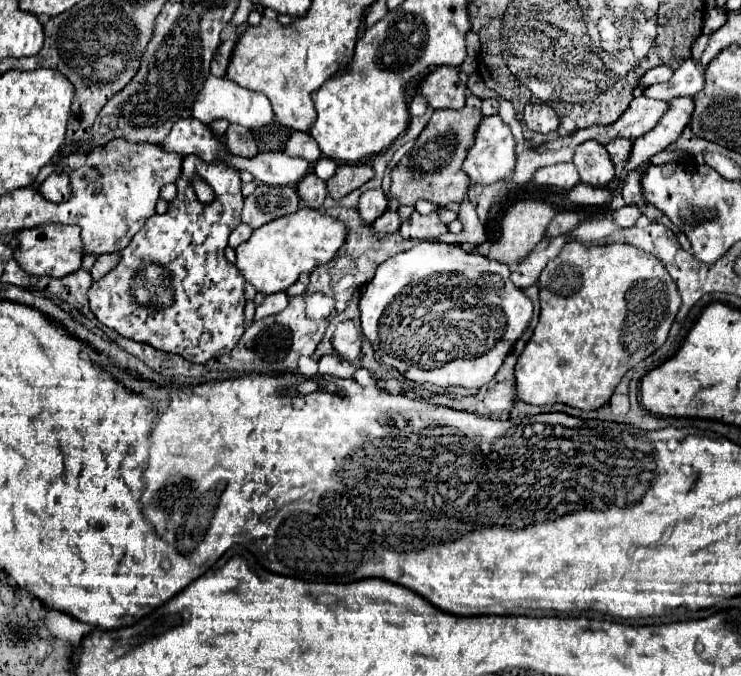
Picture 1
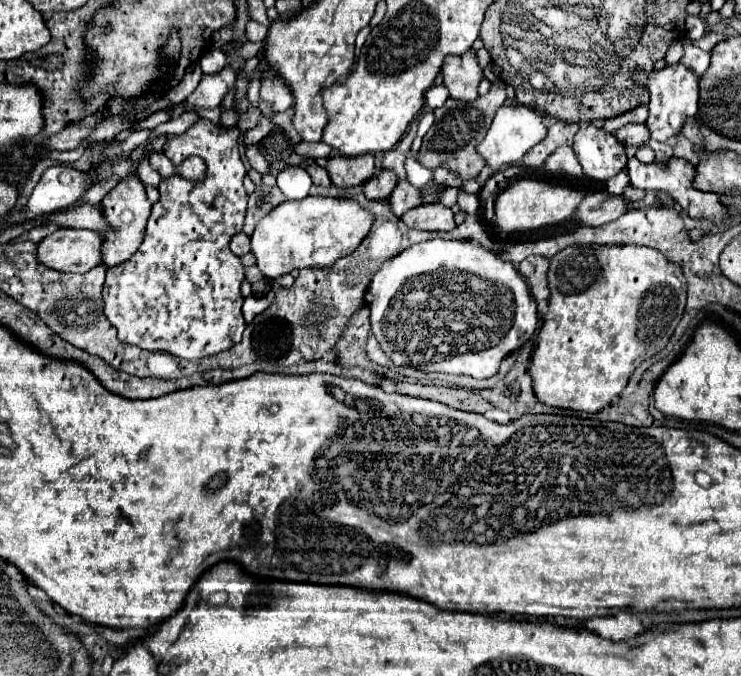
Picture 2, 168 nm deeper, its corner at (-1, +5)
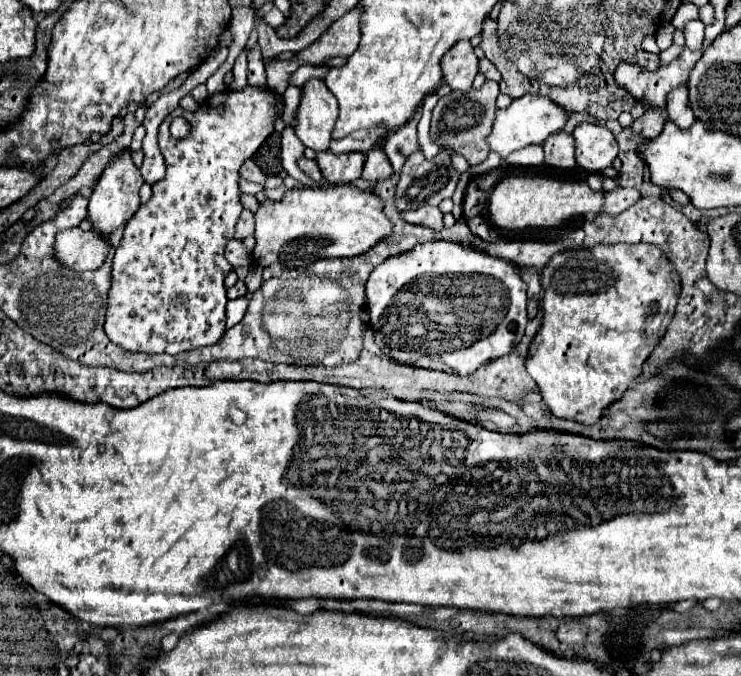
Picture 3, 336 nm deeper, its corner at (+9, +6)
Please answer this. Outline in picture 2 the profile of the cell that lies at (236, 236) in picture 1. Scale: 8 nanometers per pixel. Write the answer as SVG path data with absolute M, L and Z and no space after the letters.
M246 233L234 235L232 241L230 241L230 249L232 249L238 257L244 255L244 253L248 253L248 251L250 251L250 237L248 237Z

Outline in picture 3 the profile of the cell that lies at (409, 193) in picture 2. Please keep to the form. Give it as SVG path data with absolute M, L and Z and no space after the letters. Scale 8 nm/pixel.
M416 150L408 156L404 168L402 168L402 176L396 188L396 206L400 212L404 210L416 210L420 206L438 206L444 198L452 198L456 184L460 180L460 172L452 166L452 152L448 150L440 150L432 160L424 158L422 150Z

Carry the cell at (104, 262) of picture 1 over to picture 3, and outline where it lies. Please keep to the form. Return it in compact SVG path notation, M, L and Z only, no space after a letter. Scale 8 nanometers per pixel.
M124 150L120 152L114 162L110 162L92 196L90 196L90 204L88 204L88 220L94 224L94 230L98 230L100 234L112 234L118 226L126 224L134 214L136 214L136 208L140 208L140 196L138 196L138 190L140 186L144 184L144 178L140 174L140 170L134 166L132 158L130 158L130 150Z

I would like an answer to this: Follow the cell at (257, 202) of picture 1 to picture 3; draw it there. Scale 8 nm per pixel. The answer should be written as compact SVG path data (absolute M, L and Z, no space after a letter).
M242 210L242 216L236 224L236 232L234 232L234 238L238 240L244 240L246 236L254 234L254 214L250 210Z

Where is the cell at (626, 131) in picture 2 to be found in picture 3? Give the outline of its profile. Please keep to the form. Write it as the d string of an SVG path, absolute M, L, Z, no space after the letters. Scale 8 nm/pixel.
M652 108L646 110L638 120L632 124L632 132L640 138L656 138L662 132L662 126L666 122L666 108Z

